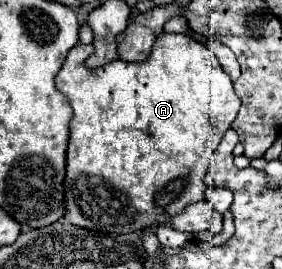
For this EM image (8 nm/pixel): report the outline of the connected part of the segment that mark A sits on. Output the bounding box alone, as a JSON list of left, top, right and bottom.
[56,34,240,234]

